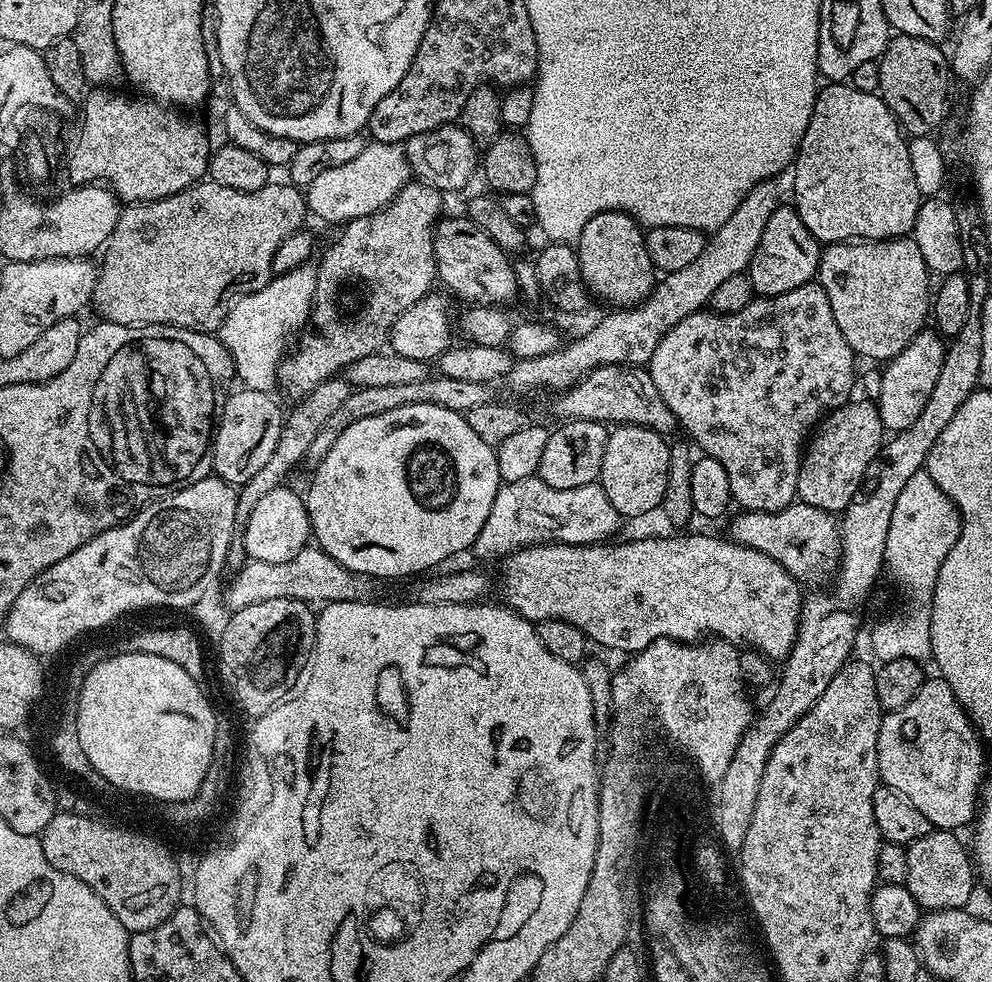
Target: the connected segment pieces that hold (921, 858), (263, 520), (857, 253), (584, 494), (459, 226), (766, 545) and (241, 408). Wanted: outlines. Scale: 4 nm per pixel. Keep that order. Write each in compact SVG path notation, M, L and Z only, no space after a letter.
M933 830L922 838L913 840L906 848L906 886L910 894L928 912L941 912L951 908L967 909L972 896L972 876L974 880L974 860L969 849L952 830Z
M289 486L270 490L259 499L244 527L242 539L244 554L248 560L258 562L286 562L297 556L309 543L312 523L308 520L308 506L303 495L300 496Z
M911 238L829 244L820 254L818 283L826 290L826 298L830 298L834 322L838 322L838 330L842 330L842 338L846 338L853 353L864 360L893 360L922 331L930 316L928 278L928 266Z
M534 475L518 482L501 483L494 498L494 506L490 506L490 518L486 518L486 526L482 526L478 538L472 543L471 551L480 556L499 557L529 544L599 544L615 537L612 535L619 530L620 524L622 517L618 510L614 510L614 506L610 506L610 498L606 498L606 490L599 482L578 486L574 490L554 490L546 486L539 475Z
M445 215L436 225L434 258L439 283L472 306L504 306L518 296L516 270L509 253L504 252L478 225L460 216Z
M793 502L777 512L745 512L732 524L731 539L737 544L758 550L789 572L793 580L814 586L840 563L840 530L831 512L823 512L809 504Z
M245 387L239 391L225 399L210 449L210 464L215 475L233 486L243 485L269 461L285 420L285 413L280 412L269 393Z

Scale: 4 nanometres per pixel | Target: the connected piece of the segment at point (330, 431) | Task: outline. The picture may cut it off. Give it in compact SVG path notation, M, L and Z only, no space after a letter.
M439 374L433 375L422 382L406 382L406 386L366 386L365 388L356 388L342 402L338 410L335 410L334 414L326 418L326 422L323 422L308 450L307 463L310 462L309 465L312 466L319 464L322 458L326 458L330 446L334 446L334 442L338 442L338 434L342 434L342 430L346 430L346 426L350 426L362 418L374 418L374 414L386 414L386 410L398 410L407 404L437 404L443 408L467 414L474 406L493 399L494 392L491 392L491 390L492 388L487 384L458 382L454 378L446 378Z

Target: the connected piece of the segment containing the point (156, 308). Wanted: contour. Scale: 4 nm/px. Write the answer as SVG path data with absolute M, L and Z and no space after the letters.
M208 178L203 182L193 184L191 188L182 190L178 194L167 196L164 200L129 203L121 211L120 220L114 231L108 236L108 243L102 249L104 268L102 264L96 278L96 284L92 288L91 307L96 307L96 312L100 315L97 317L103 318L107 323L125 324L127 328L134 328L141 324L173 324L175 328L189 328L195 332L215 333L229 310L229 305L224 304L224 299L227 296L232 296L231 298L248 296L251 292L262 290L262 286L268 284L274 275L272 263L274 262L274 254L278 254L278 246L282 246L282 242L287 236L303 225L300 223L303 222L304 216L306 217L305 193L291 182L284 182L284 185L269 182L266 186L262 186L260 192L239 192L238 190L230 190L230 186L215 184L211 178Z

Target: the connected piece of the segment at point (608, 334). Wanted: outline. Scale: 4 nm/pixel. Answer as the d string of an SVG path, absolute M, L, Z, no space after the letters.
M764 180L761 184L752 187L746 194L746 198L742 198L738 210L734 210L734 214L730 214L730 218L726 218L726 222L718 231L707 237L702 254L698 254L698 258L694 258L694 262L690 262L690 266L685 266L684 269L677 272L661 275L657 279L652 293L641 304L634 308L609 311L609 316L602 317L589 332L582 333L568 346L566 344L550 354L542 354L536 358L516 360L512 369L508 371L506 383L516 392L536 392L539 388L549 388L553 394L559 394L565 388L571 388L572 385L577 384L582 377L593 372L595 368L614 366L615 364L647 365L649 358L654 354L654 346L671 328L678 326L678 322L682 322L682 318L701 311L711 301L714 290L718 290L718 286L722 286L722 282L726 282L726 278L732 278L734 274L739 272L747 273L748 263L752 261L754 250L758 248L758 238L761 237L762 228L766 226L766 218L770 218L770 214L782 203L780 192L774 185L772 180Z

